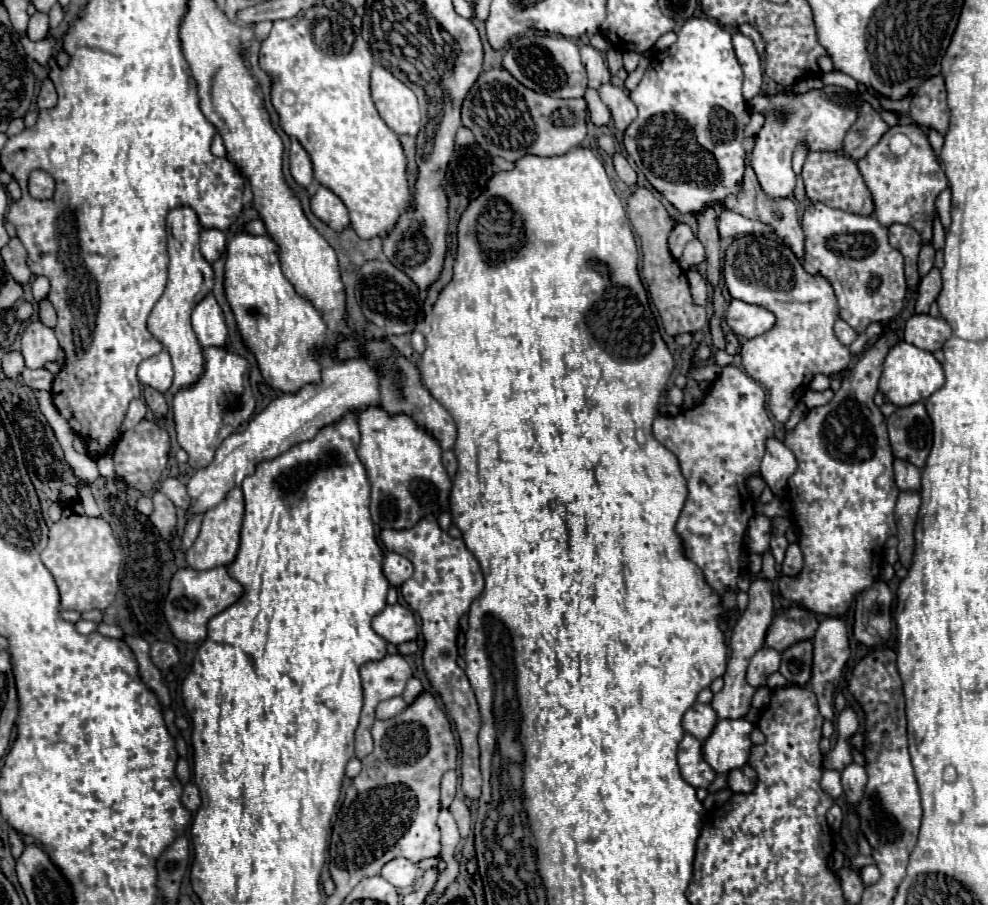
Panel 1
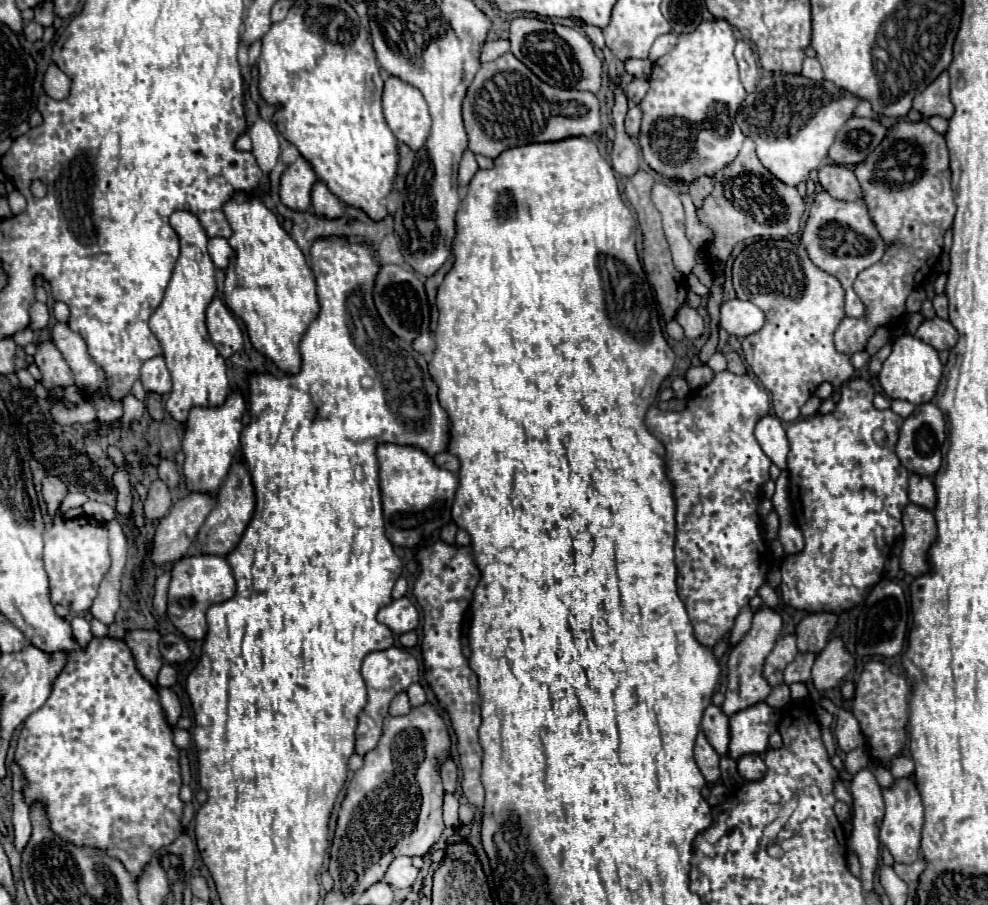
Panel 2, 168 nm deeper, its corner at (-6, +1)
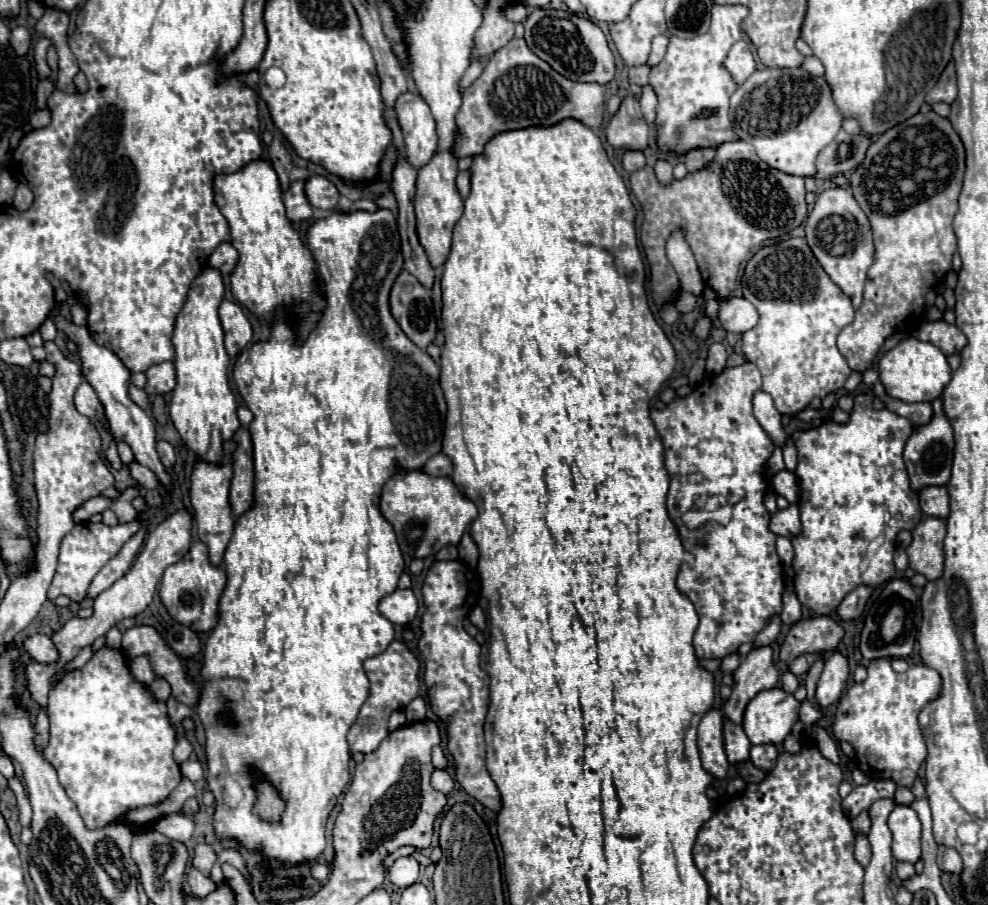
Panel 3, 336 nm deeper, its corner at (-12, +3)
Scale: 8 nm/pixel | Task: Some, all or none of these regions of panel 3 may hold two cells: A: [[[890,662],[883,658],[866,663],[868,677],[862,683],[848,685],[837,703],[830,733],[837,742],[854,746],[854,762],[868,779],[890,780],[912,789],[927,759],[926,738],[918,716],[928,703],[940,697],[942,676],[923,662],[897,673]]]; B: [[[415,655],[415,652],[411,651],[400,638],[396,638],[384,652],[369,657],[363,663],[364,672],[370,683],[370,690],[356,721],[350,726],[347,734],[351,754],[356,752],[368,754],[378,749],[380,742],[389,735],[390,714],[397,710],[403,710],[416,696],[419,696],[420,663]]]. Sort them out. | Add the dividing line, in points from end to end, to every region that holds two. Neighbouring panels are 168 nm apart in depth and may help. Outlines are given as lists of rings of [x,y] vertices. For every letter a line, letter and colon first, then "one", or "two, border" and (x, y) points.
A: one
B: one

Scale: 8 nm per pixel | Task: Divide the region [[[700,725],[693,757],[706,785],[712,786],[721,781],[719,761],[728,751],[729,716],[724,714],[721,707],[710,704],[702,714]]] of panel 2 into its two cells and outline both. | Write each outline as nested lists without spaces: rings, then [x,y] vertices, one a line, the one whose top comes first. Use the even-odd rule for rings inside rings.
[[[710,704],[702,714],[700,725],[716,753],[726,755],[730,742],[729,716],[724,714],[721,707]]]
[[[699,730],[696,737],[693,757],[696,766],[700,768],[700,773],[702,773],[702,776],[706,780],[706,785],[712,786],[721,781],[719,766],[721,755],[718,755],[714,748],[712,748],[711,743],[706,740],[702,730]]]

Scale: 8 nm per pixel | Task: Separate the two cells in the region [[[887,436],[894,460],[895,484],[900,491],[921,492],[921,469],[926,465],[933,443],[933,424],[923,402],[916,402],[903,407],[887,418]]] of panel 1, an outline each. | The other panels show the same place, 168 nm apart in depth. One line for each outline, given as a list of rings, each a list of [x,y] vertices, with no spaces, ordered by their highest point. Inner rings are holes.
[[[923,402],[903,407],[887,418],[887,436],[895,459],[924,469],[933,443],[933,424]]]
[[[894,460],[895,484],[900,491],[921,492],[921,469],[904,460]]]

